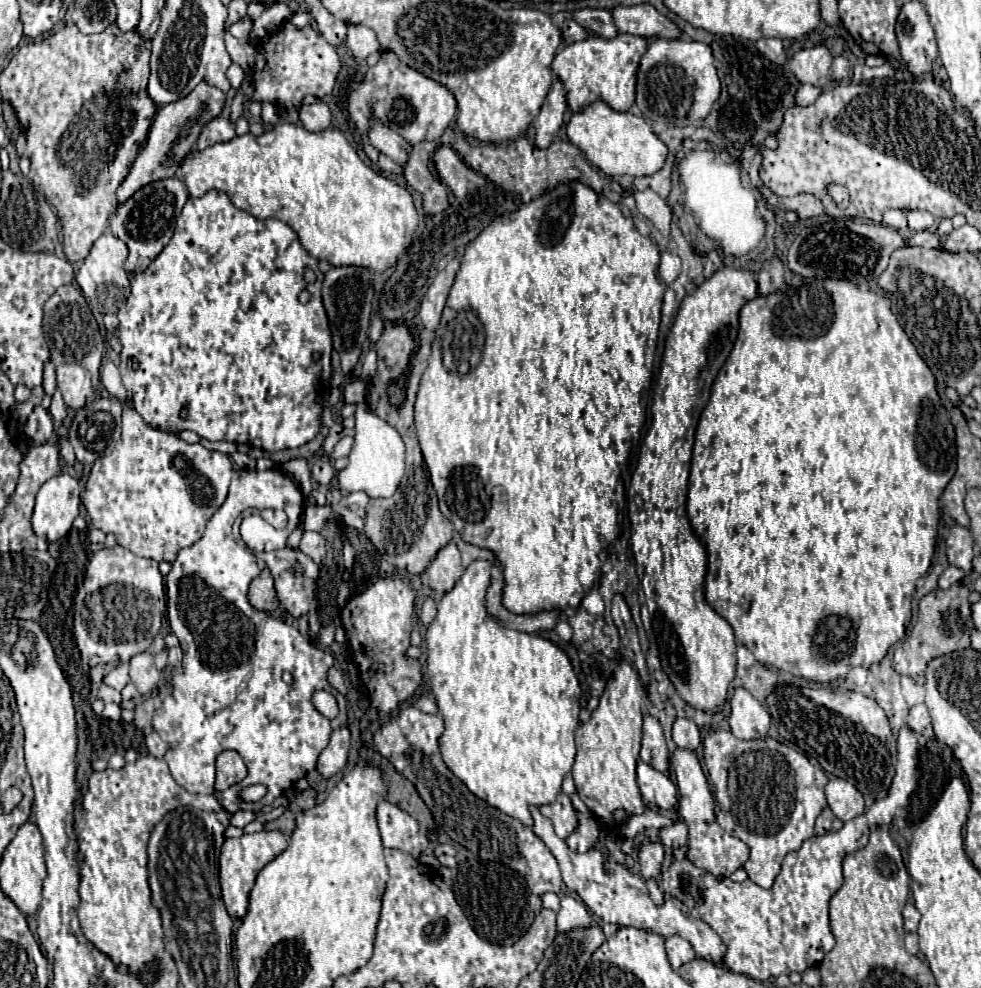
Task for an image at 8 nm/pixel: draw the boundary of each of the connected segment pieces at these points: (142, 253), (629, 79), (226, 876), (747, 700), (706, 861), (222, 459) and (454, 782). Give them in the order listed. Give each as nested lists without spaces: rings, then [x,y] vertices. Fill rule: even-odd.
[[[174,176],[166,180],[158,180],[154,184],[148,184],[134,192],[130,200],[122,202],[116,212],[110,216],[110,230],[114,236],[118,236],[128,246],[128,260],[124,264],[126,272],[142,272],[148,268],[148,264],[164,250],[164,246],[170,242],[174,234],[176,224],[176,210],[184,206],[188,200],[186,186]]]
[[[590,34],[588,38],[568,44],[562,50],[558,50],[558,54],[554,56],[554,62],[552,62],[552,72],[562,80],[564,88],[566,88],[568,108],[572,112],[578,112],[578,110],[586,108],[588,104],[592,104],[594,100],[604,100],[610,108],[614,108],[618,112],[626,112],[634,104],[634,98],[636,98],[636,70],[638,70],[640,58],[646,54],[646,48],[648,48],[648,40],[644,36],[618,34],[614,40],[610,40],[610,38]]]
[[[258,832],[258,834],[242,834],[240,838],[226,838],[220,852],[220,886],[224,880],[224,904],[232,918],[244,918],[248,912],[248,898],[254,886],[258,872],[288,846],[282,832]]]
[[[734,688],[730,698],[730,718],[728,724],[732,734],[742,740],[764,738],[770,728],[770,714],[768,710],[744,688]]]
[[[678,748],[672,754],[672,766],[676,774],[676,786],[680,792],[680,802],[678,802],[678,814],[684,818],[688,824],[690,836],[688,836],[688,860],[692,860],[696,866],[712,872],[714,876],[730,876],[736,868],[744,866],[748,860],[748,846],[736,838],[726,834],[714,816],[714,798],[710,794],[706,776],[702,772],[700,760],[696,758],[694,752]]]
[[[126,406],[122,436],[110,456],[98,458],[86,482],[82,504],[94,528],[116,534],[118,544],[136,556],[172,562],[180,548],[202,538],[210,516],[222,506],[232,478],[232,462],[222,452],[188,444],[178,434],[144,424],[142,416]]]
[[[416,706],[402,708],[392,720],[384,722],[376,732],[374,740],[382,756],[386,756],[394,768],[404,774],[420,792],[422,800],[430,808],[436,824],[444,828],[444,832],[482,860],[494,860],[510,866],[520,872],[530,890],[534,894],[560,892],[562,876],[556,864],[556,858],[544,846],[544,842],[532,832],[532,828],[524,826],[520,820],[504,814],[502,810],[486,804],[478,796],[474,796],[462,780],[458,780],[450,768],[442,762],[440,756],[440,738],[444,734],[442,716],[432,716],[420,712]]]

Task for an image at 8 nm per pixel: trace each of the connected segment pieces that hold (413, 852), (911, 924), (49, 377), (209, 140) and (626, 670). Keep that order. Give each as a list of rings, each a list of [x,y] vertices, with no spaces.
[[[382,800],[376,816],[384,848],[398,848],[414,858],[428,848],[428,838],[420,834],[418,822],[408,812],[402,812],[398,806]]]
[[[906,904],[902,916],[904,916],[904,930],[906,932],[916,932],[918,930],[918,922],[920,922],[920,912],[916,910],[916,906],[914,904]]]
[[[50,360],[44,364],[44,380],[42,380],[42,386],[44,386],[44,392],[50,394],[50,396],[56,390],[56,366]]]
[[[216,116],[214,120],[210,120],[210,124],[206,124],[206,128],[202,128],[196,148],[202,150],[202,148],[208,148],[216,142],[228,142],[234,136],[236,136],[236,130],[234,130],[234,124],[230,122],[230,118]]]
[[[622,658],[614,678],[600,698],[598,708],[592,712],[592,718],[582,722],[576,730],[576,762],[572,766],[572,778],[580,800],[586,804],[590,814],[598,818],[600,828],[612,820],[612,812],[616,810],[624,810],[628,816],[642,814],[646,810],[636,784],[636,762],[642,736],[642,698],[644,686],[638,672]]]

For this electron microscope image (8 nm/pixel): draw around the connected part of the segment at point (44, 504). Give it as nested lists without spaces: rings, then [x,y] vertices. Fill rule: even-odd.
[[[68,472],[44,482],[36,494],[32,528],[44,540],[60,540],[72,528],[80,510],[80,484]]]

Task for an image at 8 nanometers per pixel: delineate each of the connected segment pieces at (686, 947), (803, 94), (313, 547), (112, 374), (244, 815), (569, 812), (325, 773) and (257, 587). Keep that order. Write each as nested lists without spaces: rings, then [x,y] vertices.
[[[670,936],[666,938],[666,954],[668,954],[668,960],[672,964],[672,968],[678,972],[682,964],[688,964],[690,960],[694,960],[694,950],[690,946],[688,940],[680,938],[680,936]]]
[[[802,84],[802,88],[796,94],[796,104],[808,106],[820,96],[820,92],[822,92],[822,88],[814,88],[814,84]]]
[[[304,532],[302,536],[302,542],[300,542],[300,550],[310,556],[316,564],[322,562],[324,554],[326,554],[326,548],[324,548],[324,538],[320,532]]]
[[[107,362],[102,368],[100,380],[102,380],[104,388],[106,388],[114,398],[118,398],[120,402],[126,402],[126,388],[122,386],[118,367],[113,362]]]
[[[238,811],[231,816],[230,825],[243,829],[246,824],[254,821],[256,814],[251,811]]]
[[[560,792],[552,804],[540,806],[540,812],[552,820],[556,834],[562,838],[566,838],[576,828],[576,814],[570,804],[570,798],[564,792]]]
[[[338,728],[338,732],[332,734],[330,744],[322,750],[318,758],[316,770],[324,780],[332,778],[336,772],[340,772],[346,764],[348,758],[348,748],[350,748],[350,732],[348,728]]]
[[[264,568],[260,572],[260,576],[252,580],[248,600],[250,600],[250,604],[254,608],[258,608],[258,610],[262,610],[266,614],[272,614],[272,612],[276,612],[280,608],[276,590],[274,590],[274,578],[272,578],[268,568]]]

